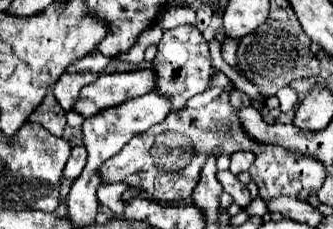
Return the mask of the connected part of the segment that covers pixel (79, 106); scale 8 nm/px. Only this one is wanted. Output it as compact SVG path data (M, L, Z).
M137 69L127 73L99 75L99 79L81 89L81 97L75 103L75 111L89 117L97 115L113 103L125 103L125 99L135 99L157 89L157 77L153 69Z

